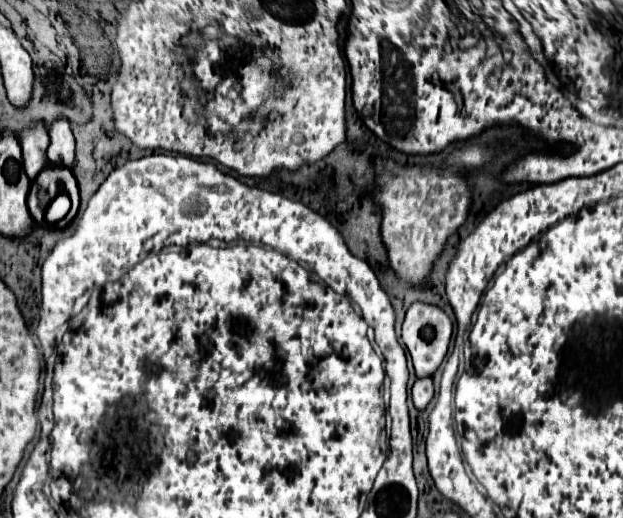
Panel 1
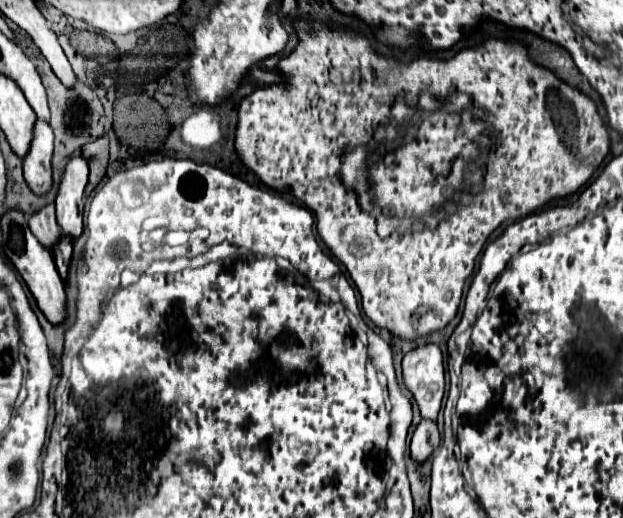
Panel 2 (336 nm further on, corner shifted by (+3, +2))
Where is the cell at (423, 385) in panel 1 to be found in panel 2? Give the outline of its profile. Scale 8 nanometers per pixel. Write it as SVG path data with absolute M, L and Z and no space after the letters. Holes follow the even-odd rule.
M422 420L410 440L410 458L418 464L424 464L438 448L438 444L440 444L440 436L438 436L436 422Z

